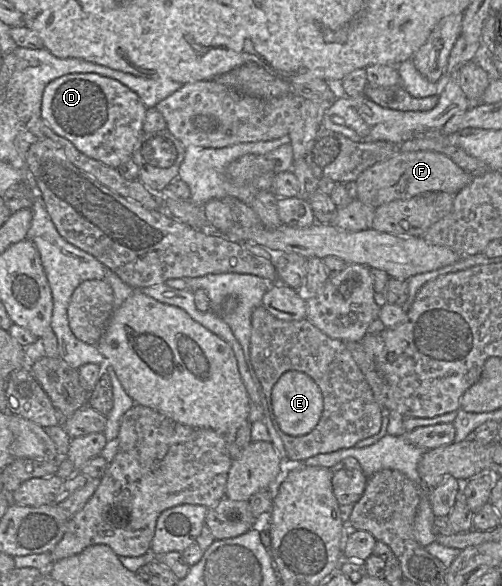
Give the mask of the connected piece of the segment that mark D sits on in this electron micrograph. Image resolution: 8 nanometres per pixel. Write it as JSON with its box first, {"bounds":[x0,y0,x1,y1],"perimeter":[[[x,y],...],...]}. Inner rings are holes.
{"bounds":[41,73,147,168],"perimeter":[[[68,73],[49,82],[44,88],[41,118],[52,131],[70,141],[80,152],[109,167],[117,168],[132,159],[133,151],[143,133],[147,108],[139,96],[115,79],[96,73]]]}

